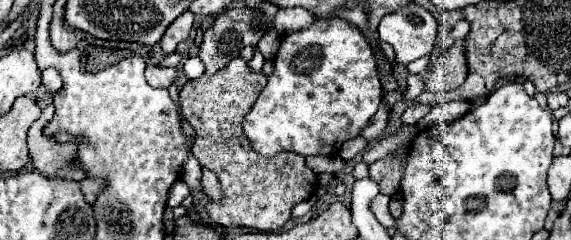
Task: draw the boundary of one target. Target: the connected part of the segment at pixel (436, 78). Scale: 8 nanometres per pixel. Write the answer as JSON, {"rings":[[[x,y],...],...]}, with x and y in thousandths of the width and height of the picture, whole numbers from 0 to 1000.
{"rings":[[[799,167],[743,317],[743,375],[750,383],[788,383],[813,350],[820,267],[813,250],[813,167]]]}

